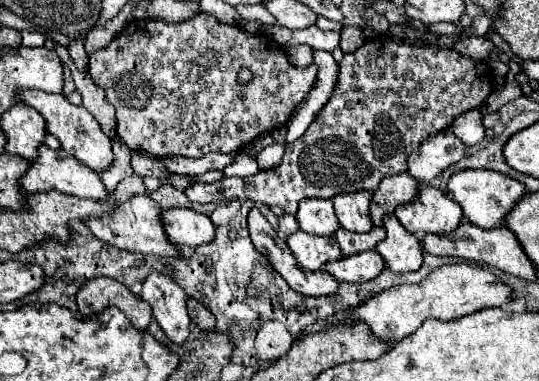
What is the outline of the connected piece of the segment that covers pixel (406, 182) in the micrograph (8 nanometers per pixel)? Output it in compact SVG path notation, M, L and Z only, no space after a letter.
M407 173L385 177L371 197L371 205L369 205L371 223L375 227L383 227L383 215L393 213L397 205L403 205L415 199L417 187L419 187L419 181L411 179L411 175Z

